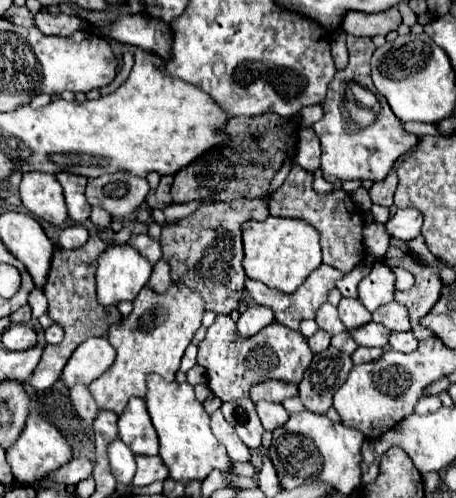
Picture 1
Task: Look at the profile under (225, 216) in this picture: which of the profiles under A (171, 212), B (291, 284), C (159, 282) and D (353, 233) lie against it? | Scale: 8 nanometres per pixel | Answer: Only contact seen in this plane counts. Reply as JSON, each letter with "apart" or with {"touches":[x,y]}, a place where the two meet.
{"A":{"touches":[187,214]},"B":{"touches":[242,241]},"C":{"touches":[169,267]},"D":{"touches":[268,207]}}

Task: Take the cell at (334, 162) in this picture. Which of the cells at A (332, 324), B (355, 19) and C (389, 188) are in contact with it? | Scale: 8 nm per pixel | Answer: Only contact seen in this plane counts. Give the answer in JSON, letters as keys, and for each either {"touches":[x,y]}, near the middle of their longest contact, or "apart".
{"A":"apart","B":{"touches":[358,35]},"C":{"touches":[385,176]}}

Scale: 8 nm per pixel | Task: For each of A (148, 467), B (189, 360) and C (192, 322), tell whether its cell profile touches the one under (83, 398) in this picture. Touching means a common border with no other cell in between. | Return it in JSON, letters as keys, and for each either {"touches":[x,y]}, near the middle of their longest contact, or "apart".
{"A":"apart","B":"apart","C":{"touches":[93,397]}}

